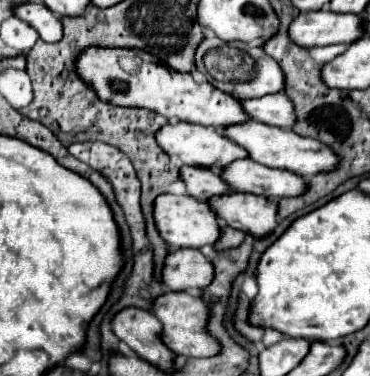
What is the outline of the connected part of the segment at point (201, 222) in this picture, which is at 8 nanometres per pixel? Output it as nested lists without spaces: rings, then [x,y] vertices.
[[[162,195],[158,201],[154,201],[154,219],[158,225],[158,231],[162,233],[162,239],[168,241],[172,249],[184,249],[184,247],[204,247],[214,245],[220,239],[220,223],[208,201],[198,201],[190,195]]]

